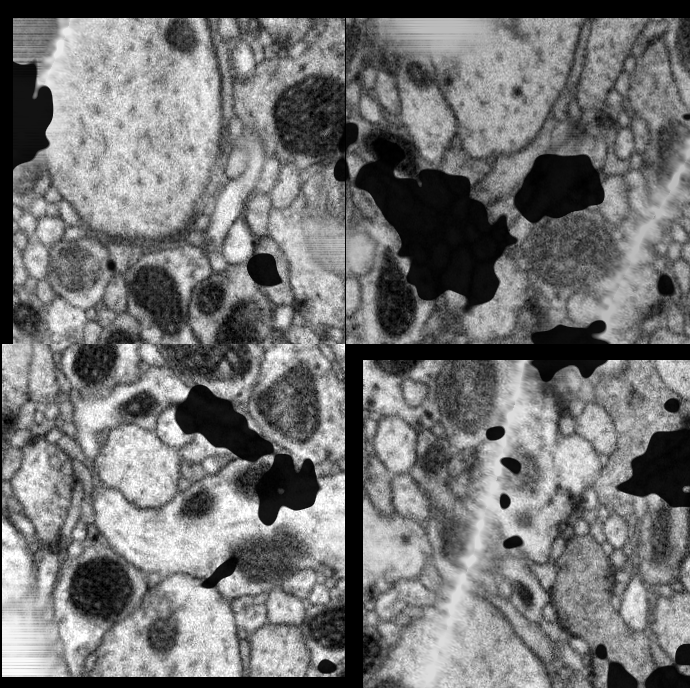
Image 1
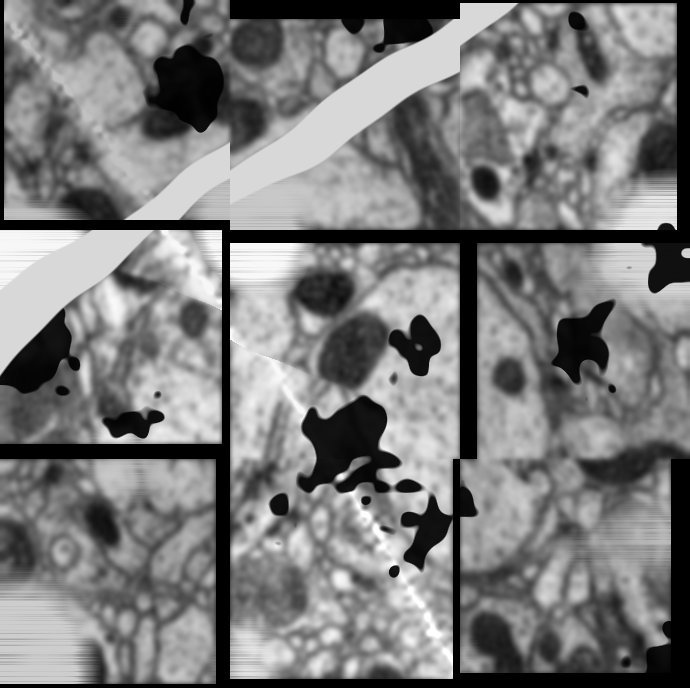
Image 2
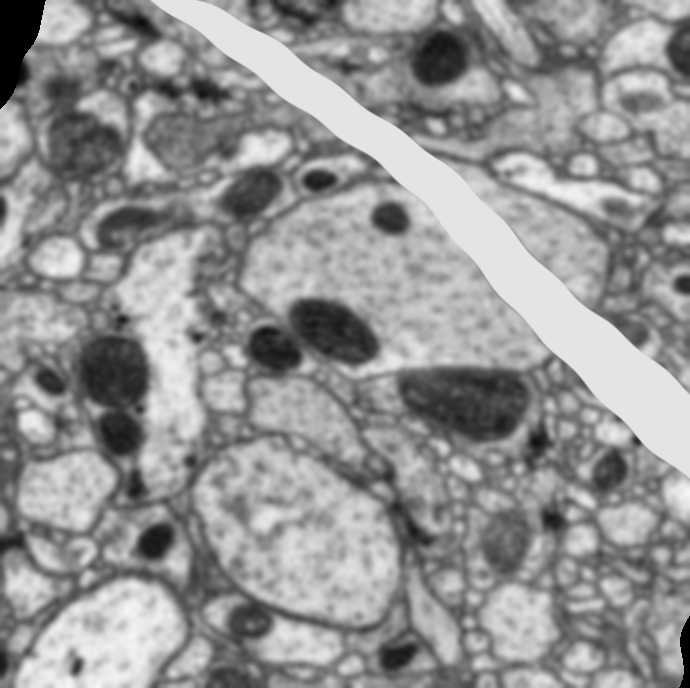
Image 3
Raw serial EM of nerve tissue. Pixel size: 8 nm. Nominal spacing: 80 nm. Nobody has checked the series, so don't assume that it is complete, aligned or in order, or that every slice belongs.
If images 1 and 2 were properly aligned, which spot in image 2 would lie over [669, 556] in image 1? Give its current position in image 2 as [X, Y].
[615, 201]

